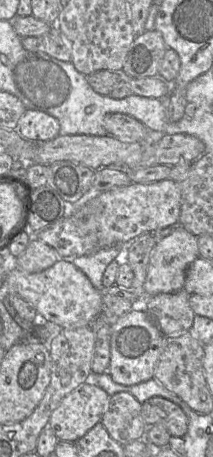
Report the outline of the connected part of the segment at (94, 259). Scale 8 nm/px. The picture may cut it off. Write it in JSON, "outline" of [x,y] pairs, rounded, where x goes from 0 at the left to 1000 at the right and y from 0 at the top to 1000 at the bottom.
{"outline":[[[531,536],[479,543],[437,556],[352,562],[343,578],[385,593],[432,624],[465,637],[484,635],[479,606],[498,584],[535,569],[563,569],[582,556],[582,536]]]}

